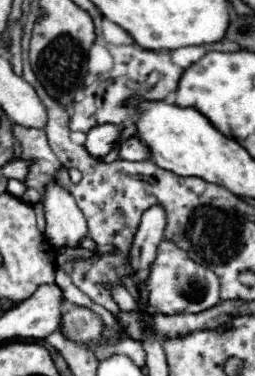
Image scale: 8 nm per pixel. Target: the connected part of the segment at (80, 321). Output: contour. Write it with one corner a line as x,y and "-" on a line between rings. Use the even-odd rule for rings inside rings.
70,306
70,310
62,314
60,330
74,342
90,344
94,342
94,338
98,338
98,334
102,334
104,322
88,308

